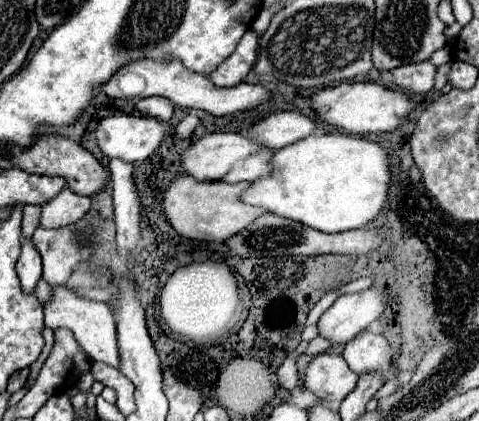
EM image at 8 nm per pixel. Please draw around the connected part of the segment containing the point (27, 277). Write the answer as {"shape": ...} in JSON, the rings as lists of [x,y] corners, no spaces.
{"shape":[[[26,240],[22,244],[22,254],[16,262],[16,272],[18,272],[18,278],[22,282],[22,292],[34,294],[36,284],[42,276],[42,260],[40,260],[40,254],[38,254],[36,246],[32,244],[32,240]]]}

